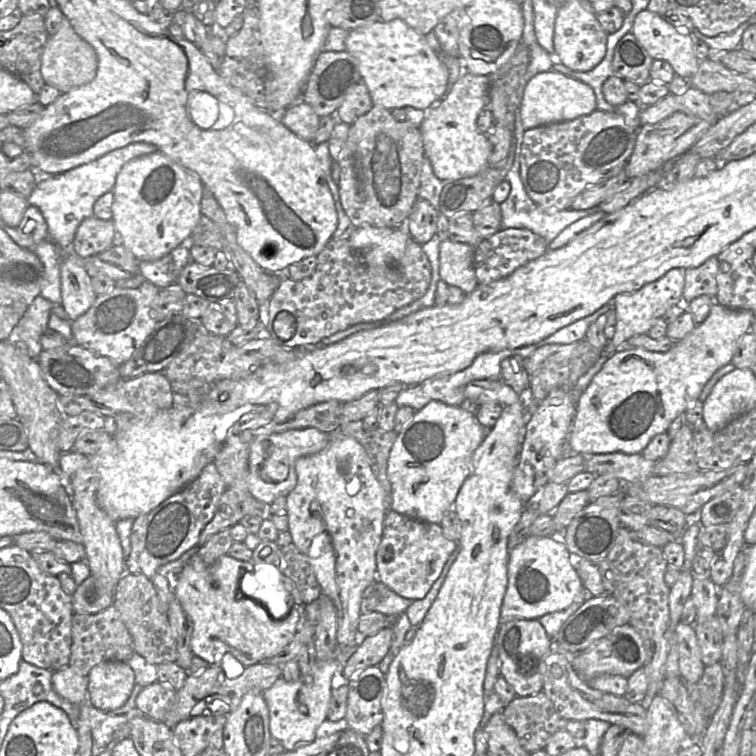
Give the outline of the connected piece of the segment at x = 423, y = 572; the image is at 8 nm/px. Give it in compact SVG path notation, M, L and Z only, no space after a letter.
M389 509L376 554L377 580L401 597L423 599L457 547L458 541L446 538L440 524L411 519Z

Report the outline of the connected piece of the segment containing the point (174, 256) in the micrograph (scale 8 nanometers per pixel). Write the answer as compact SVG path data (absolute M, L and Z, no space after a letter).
M182 244L158 260L139 261L138 268L146 281L161 289L176 283L182 269L191 261L189 245Z

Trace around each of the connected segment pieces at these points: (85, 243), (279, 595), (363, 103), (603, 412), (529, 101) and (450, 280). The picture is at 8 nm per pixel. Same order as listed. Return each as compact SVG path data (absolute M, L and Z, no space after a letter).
M91 216L79 225L71 250L81 259L85 259L107 250L118 239L112 219L101 220Z
M254 564L253 571L241 578L240 591L260 600L275 619L283 619L290 613L291 601L284 585L283 572L273 564Z
M360 80L348 88L342 104L336 111L336 119L351 125L373 105L368 87Z
M715 302L705 321L667 352L627 348L612 353L588 387L576 395L576 413L568 437L570 451L582 455L641 454L655 435L667 433L672 421L699 399L714 373L732 362L738 340L751 331L754 319L751 311L729 309Z
M559 72L536 74L525 87L521 105L521 119L525 130L560 123L588 115L597 109L593 89L574 78Z
M443 240L439 247L439 274L440 279L449 286L460 288L469 294L478 287L478 280L474 267L475 247Z

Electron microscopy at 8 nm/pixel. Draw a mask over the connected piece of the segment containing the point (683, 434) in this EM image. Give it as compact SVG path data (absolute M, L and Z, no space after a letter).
M688 425L672 440L668 453L655 464L654 476L667 476L671 474L689 474L698 469L694 432Z

